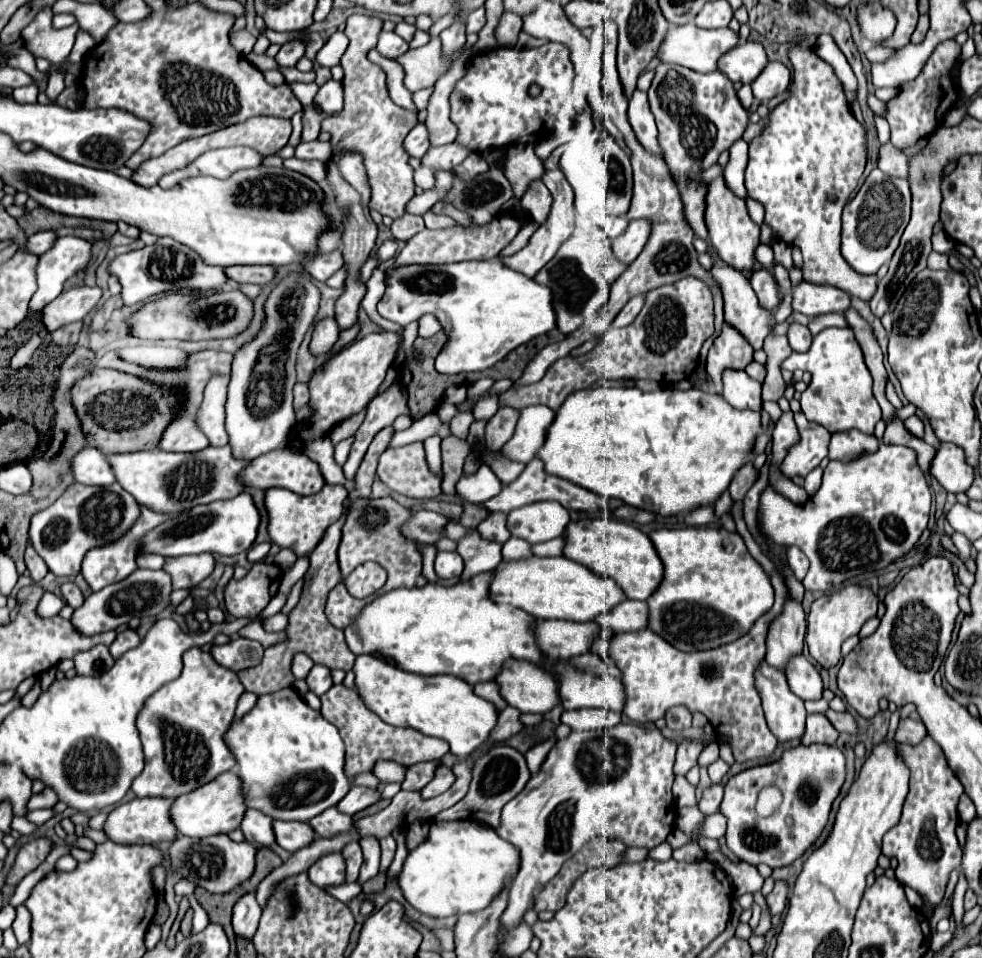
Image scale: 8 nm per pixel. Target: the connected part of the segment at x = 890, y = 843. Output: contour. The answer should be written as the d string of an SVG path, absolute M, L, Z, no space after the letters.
M925 737L915 747L897 743L897 755L911 771L909 793L905 797L899 823L883 837L883 853L899 861L895 877L901 885L923 895L927 899L923 907L927 913L931 913L945 897L951 871L961 865L963 851L957 843L955 827L959 823L957 801L963 795L963 787L953 769L947 765L941 747L931 737Z

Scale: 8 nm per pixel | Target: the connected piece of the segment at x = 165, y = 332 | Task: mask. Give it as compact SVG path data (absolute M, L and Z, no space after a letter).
M241 291L215 293L209 297L195 299L193 295L163 295L147 305L143 305L131 319L133 335L141 339L227 339L243 333L251 325L253 319L253 299L243 295Z

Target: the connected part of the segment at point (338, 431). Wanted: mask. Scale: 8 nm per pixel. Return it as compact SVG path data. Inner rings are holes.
M365 411L359 413L359 415L353 415L351 419L347 419L347 421L343 421L343 423L339 423L339 425L331 431L331 435L329 435L331 443L337 445L339 441L343 441L343 439L347 439L347 437L353 437L353 431L357 431L357 427L363 423L363 417L365 417Z

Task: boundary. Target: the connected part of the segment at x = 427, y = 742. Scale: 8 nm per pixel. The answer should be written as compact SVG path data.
M333 685L325 695L321 695L321 703L321 715L337 727L345 743L345 773L349 779L353 779L361 771L371 771L373 763L379 759L391 759L405 767L411 767L421 761L441 759L447 753L447 743L443 739L417 733L415 729L393 727L385 723L379 715L365 707L365 701L361 699L361 695L357 695L355 689L347 689L345 685Z

